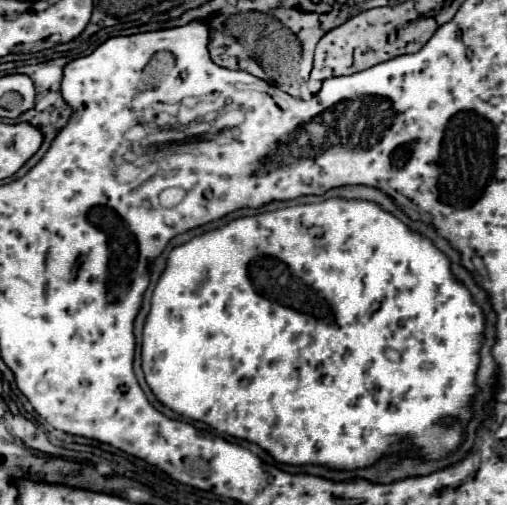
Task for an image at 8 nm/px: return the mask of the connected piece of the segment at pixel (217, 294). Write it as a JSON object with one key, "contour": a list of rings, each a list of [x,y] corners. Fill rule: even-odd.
{"contour":[[[325,199],[313,205],[295,205],[259,213],[255,217],[241,217],[221,229],[203,233],[189,243],[175,247],[167,259],[161,281],[153,291],[151,313],[143,329],[141,359],[147,385],[171,411],[193,421],[203,421],[219,433],[257,443],[279,463],[317,463],[333,469],[357,469],[371,465],[385,453],[399,451],[399,441],[403,437],[409,439],[411,445],[421,447],[419,453],[425,459],[441,459],[459,447],[463,441],[463,425],[471,419],[471,397],[475,395],[481,329],[481,309],[473,303],[465,285],[453,279],[449,259],[429,239],[413,233],[399,219],[385,213],[377,203]],[[375,301],[381,305],[381,309],[369,311]],[[387,349],[397,351],[399,361],[387,359]],[[445,415],[459,417],[459,423],[453,427],[441,425],[439,419]]]}

